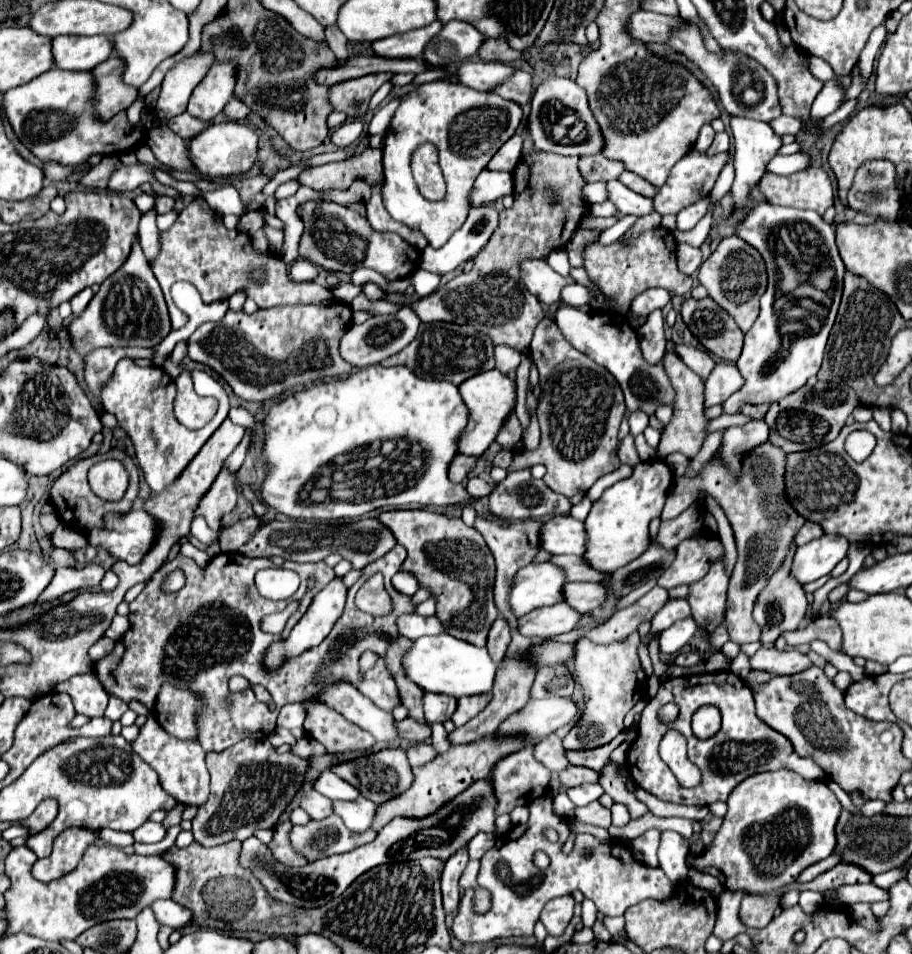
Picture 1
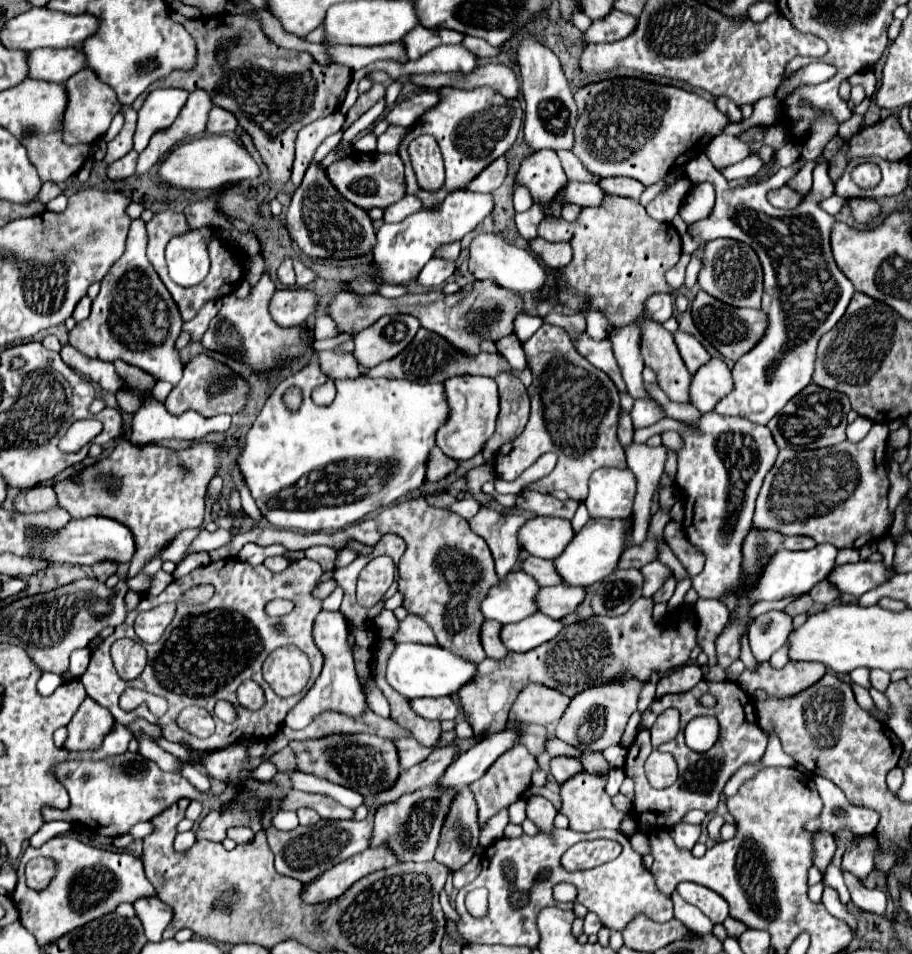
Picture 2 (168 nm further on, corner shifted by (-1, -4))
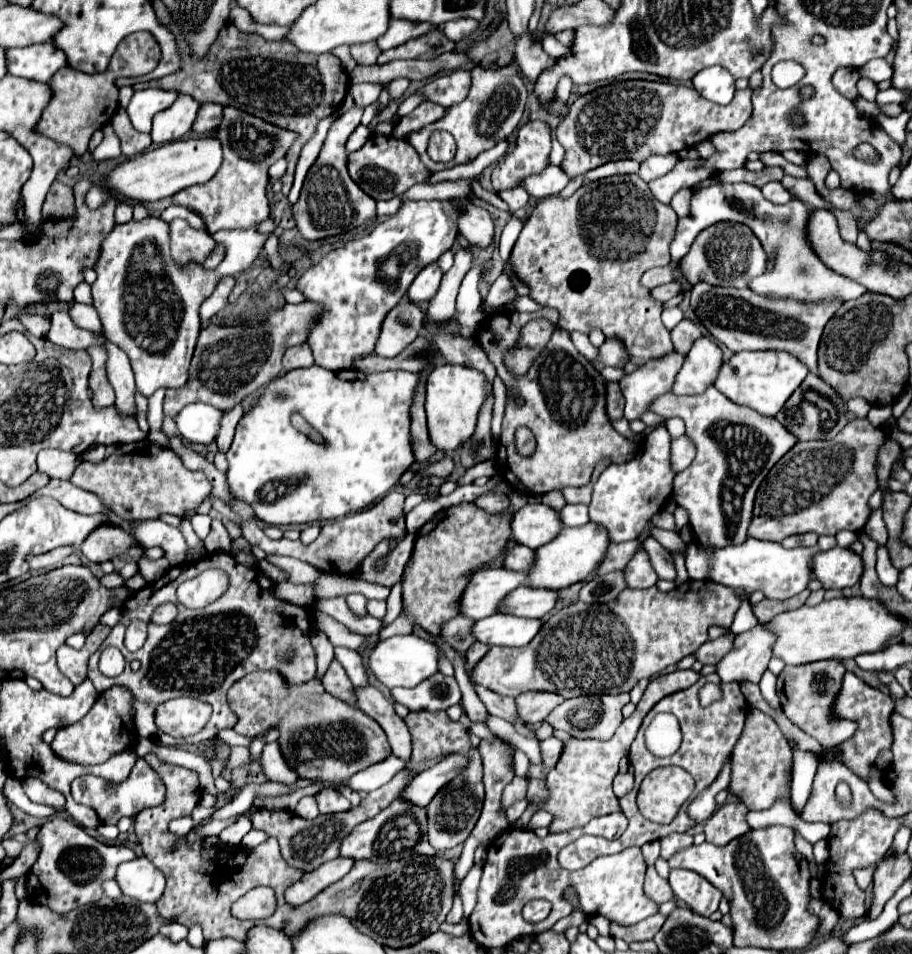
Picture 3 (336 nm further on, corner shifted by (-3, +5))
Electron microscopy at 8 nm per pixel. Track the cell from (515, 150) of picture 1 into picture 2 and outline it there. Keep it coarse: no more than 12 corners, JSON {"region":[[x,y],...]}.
{"region":[[506,156],[484,168],[466,188],[492,192],[508,172]]}

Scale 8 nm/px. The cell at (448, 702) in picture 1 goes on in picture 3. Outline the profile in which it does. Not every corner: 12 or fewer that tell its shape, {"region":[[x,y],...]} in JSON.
{"region":[[438,671],[414,689],[392,689],[410,711],[446,711],[460,703],[456,677]]}

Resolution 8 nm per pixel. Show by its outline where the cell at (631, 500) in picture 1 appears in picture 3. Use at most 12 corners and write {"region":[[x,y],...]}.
{"region":[[596,523],[564,527],[534,551],[528,587],[564,589],[604,559]]}

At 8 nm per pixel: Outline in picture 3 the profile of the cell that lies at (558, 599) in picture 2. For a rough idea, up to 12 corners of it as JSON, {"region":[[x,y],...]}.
{"region":[[516,587],[502,601],[506,615],[542,619],[556,591]]}

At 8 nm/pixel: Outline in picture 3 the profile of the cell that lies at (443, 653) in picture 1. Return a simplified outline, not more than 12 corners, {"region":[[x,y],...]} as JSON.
{"region":[[416,635],[378,641],[368,669],[388,689],[438,671],[438,651]]}

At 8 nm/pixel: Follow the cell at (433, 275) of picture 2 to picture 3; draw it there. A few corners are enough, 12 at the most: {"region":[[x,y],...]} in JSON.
{"region":[[426,265],[408,289],[412,303],[434,299],[442,271]]}

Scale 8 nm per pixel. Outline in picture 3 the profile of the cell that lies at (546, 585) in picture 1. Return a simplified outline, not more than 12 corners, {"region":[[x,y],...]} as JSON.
{"region":[[478,569],[462,591],[458,613],[488,617],[526,573]]}

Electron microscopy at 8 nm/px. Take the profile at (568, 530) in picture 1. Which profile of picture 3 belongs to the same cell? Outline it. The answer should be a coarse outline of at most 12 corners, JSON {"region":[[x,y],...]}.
{"region":[[528,503],[512,515],[512,539],[536,549],[562,529],[558,511]]}

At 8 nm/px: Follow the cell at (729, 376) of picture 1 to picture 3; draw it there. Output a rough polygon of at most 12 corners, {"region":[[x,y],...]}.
{"region":[[696,339],[674,395],[702,393],[722,367],[720,347]]}

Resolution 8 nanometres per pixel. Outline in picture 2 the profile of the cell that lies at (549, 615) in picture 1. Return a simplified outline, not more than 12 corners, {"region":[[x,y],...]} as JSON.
{"region":[[536,612],[506,624],[500,638],[510,652],[554,640],[564,624]]}

